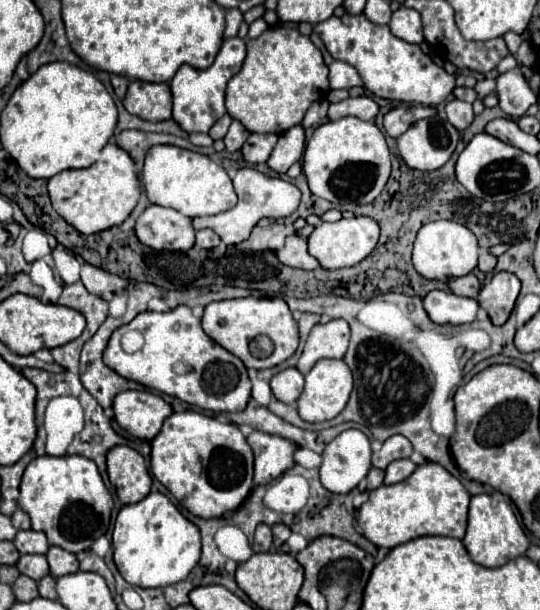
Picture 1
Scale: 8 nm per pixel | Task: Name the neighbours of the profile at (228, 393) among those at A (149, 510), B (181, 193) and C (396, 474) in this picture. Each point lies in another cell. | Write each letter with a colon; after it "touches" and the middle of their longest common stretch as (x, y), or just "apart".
A: apart
B: apart
C: apart

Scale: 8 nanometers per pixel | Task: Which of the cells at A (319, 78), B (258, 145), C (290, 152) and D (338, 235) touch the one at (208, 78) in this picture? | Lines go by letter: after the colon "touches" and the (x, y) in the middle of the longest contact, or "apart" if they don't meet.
A: touches (233, 76)
B: apart
C: apart
D: apart

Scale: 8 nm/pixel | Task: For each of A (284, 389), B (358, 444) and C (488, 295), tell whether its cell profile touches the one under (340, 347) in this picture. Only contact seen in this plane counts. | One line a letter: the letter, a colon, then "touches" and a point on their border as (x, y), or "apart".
A: touches (299, 370)
B: apart
C: apart

